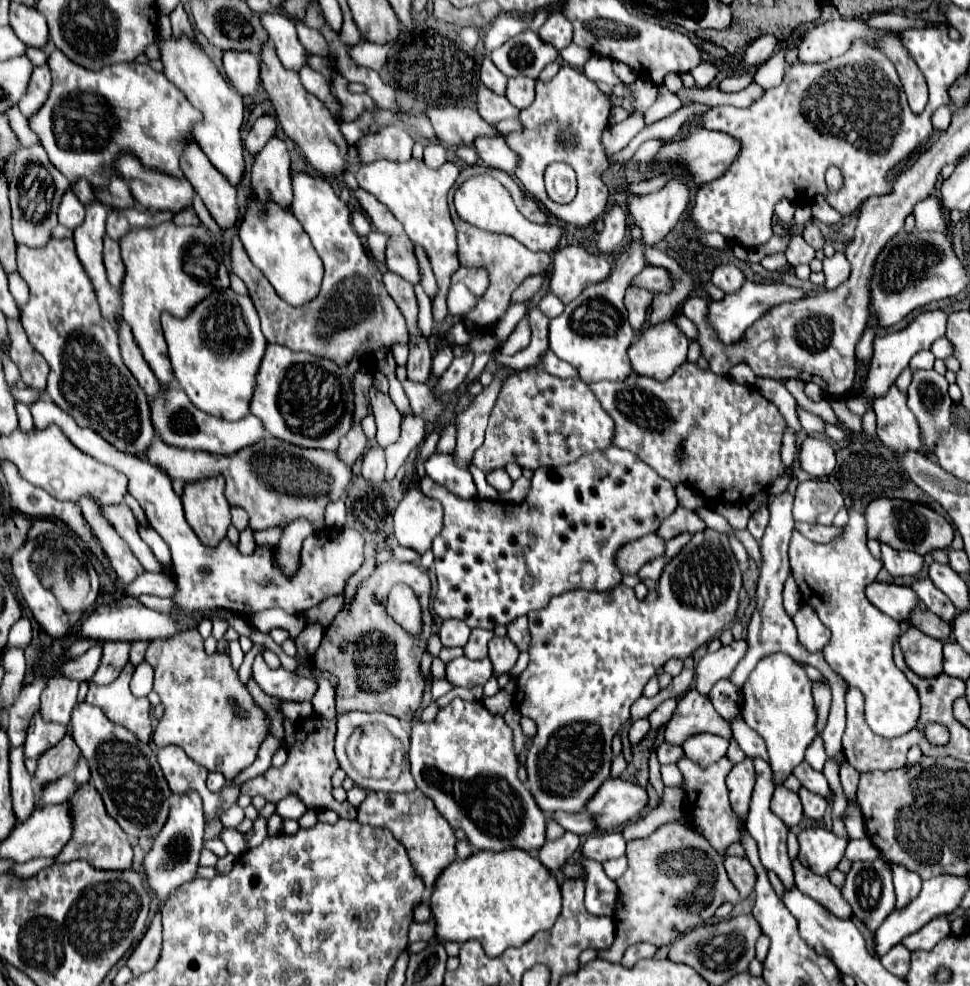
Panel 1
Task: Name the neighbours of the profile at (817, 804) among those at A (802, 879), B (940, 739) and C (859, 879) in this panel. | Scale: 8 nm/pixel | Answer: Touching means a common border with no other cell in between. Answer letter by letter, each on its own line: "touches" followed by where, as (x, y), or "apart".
A: apart
B: apart
C: apart

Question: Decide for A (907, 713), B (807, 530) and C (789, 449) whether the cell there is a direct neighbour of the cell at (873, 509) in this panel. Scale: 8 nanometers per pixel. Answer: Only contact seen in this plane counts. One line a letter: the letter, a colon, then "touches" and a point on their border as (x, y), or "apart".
A: touches (865, 525)
B: apart
C: apart

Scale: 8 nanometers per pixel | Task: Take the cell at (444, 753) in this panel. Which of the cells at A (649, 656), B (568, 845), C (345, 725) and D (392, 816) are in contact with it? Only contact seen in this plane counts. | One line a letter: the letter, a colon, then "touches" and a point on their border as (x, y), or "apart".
A: touches (535, 799)
B: touches (541, 847)
C: touches (409, 758)
D: touches (436, 808)

